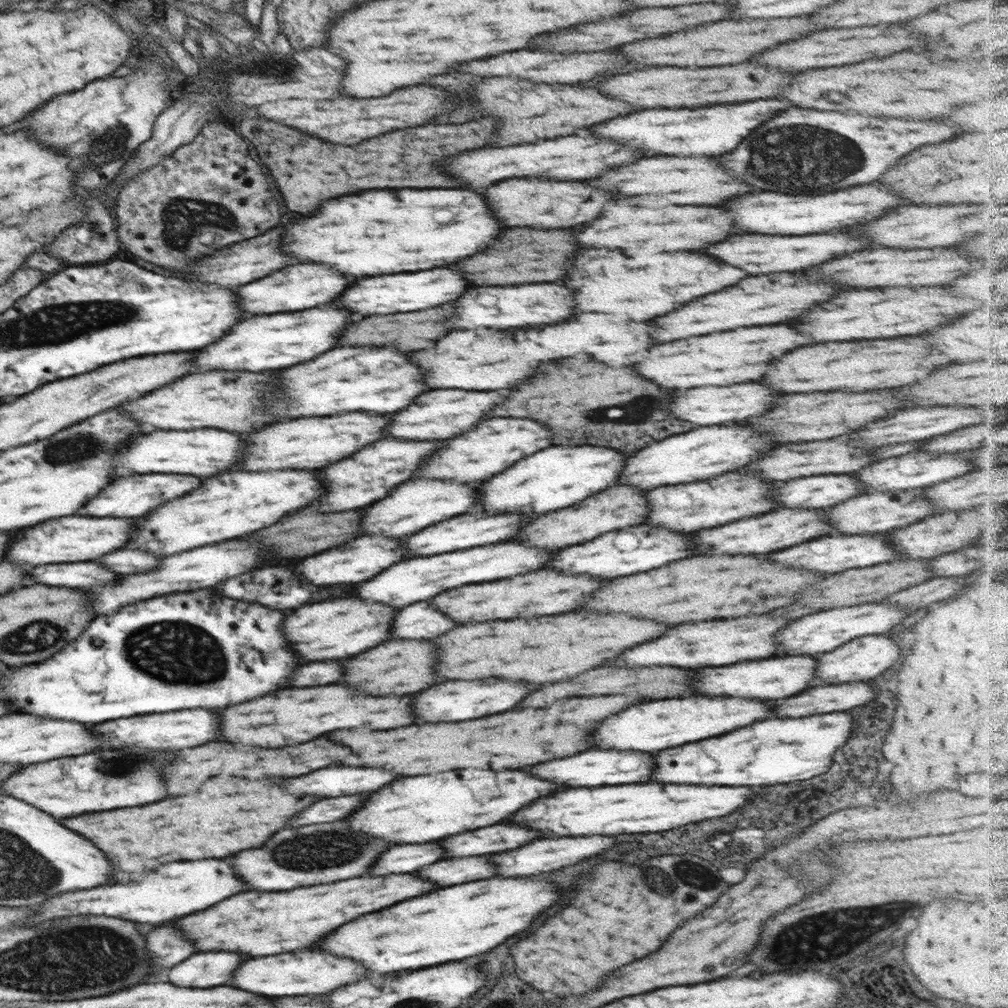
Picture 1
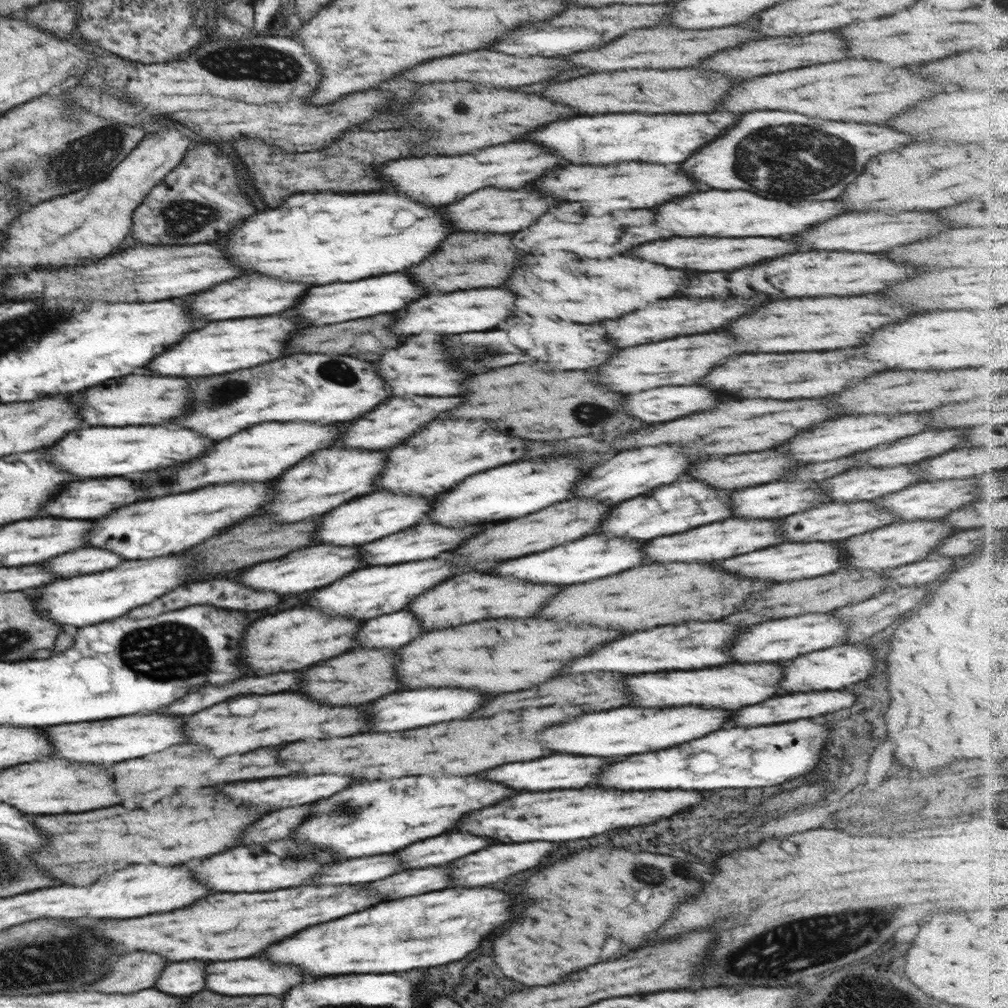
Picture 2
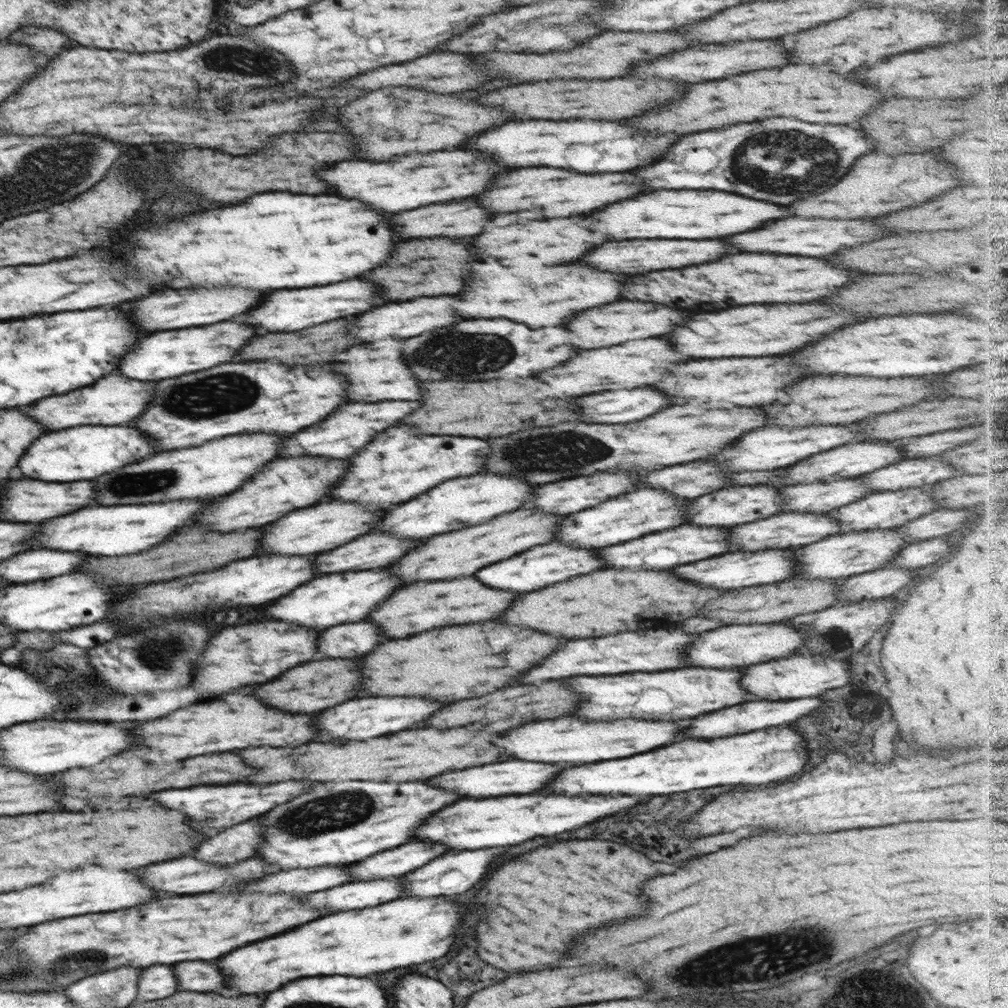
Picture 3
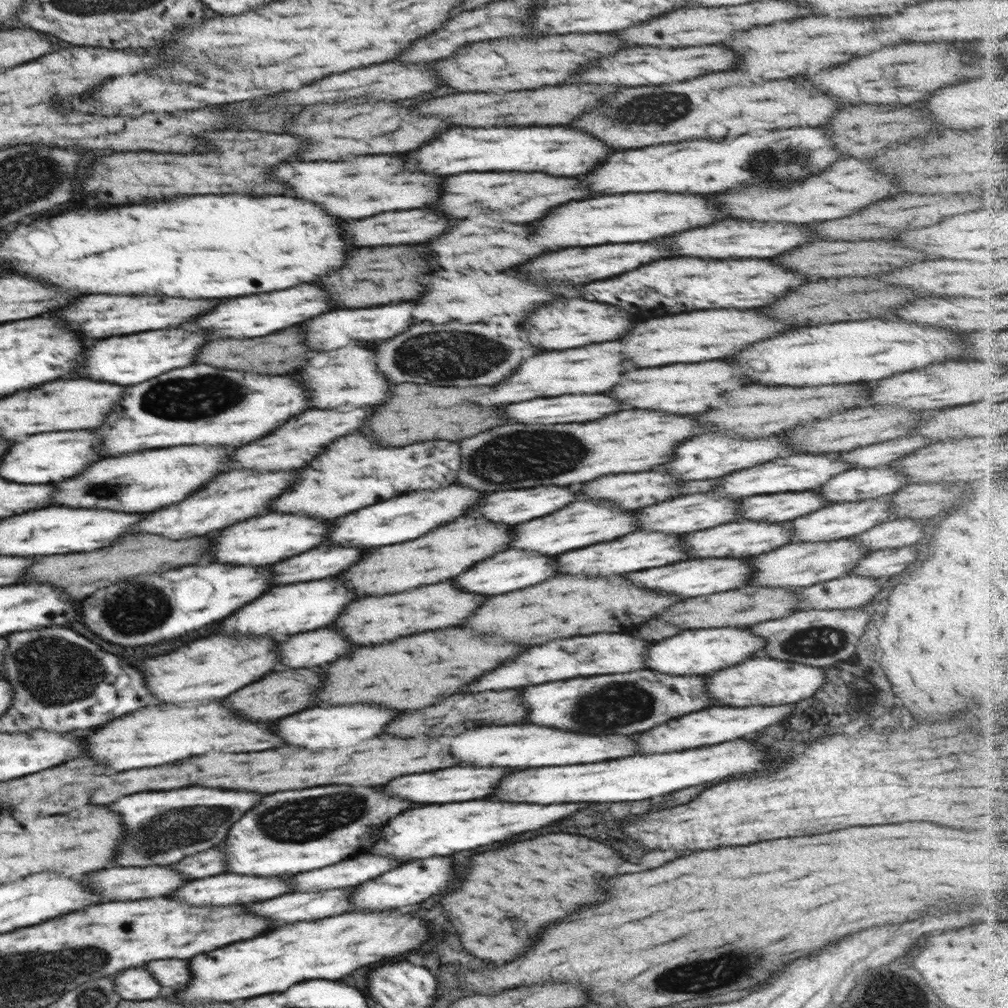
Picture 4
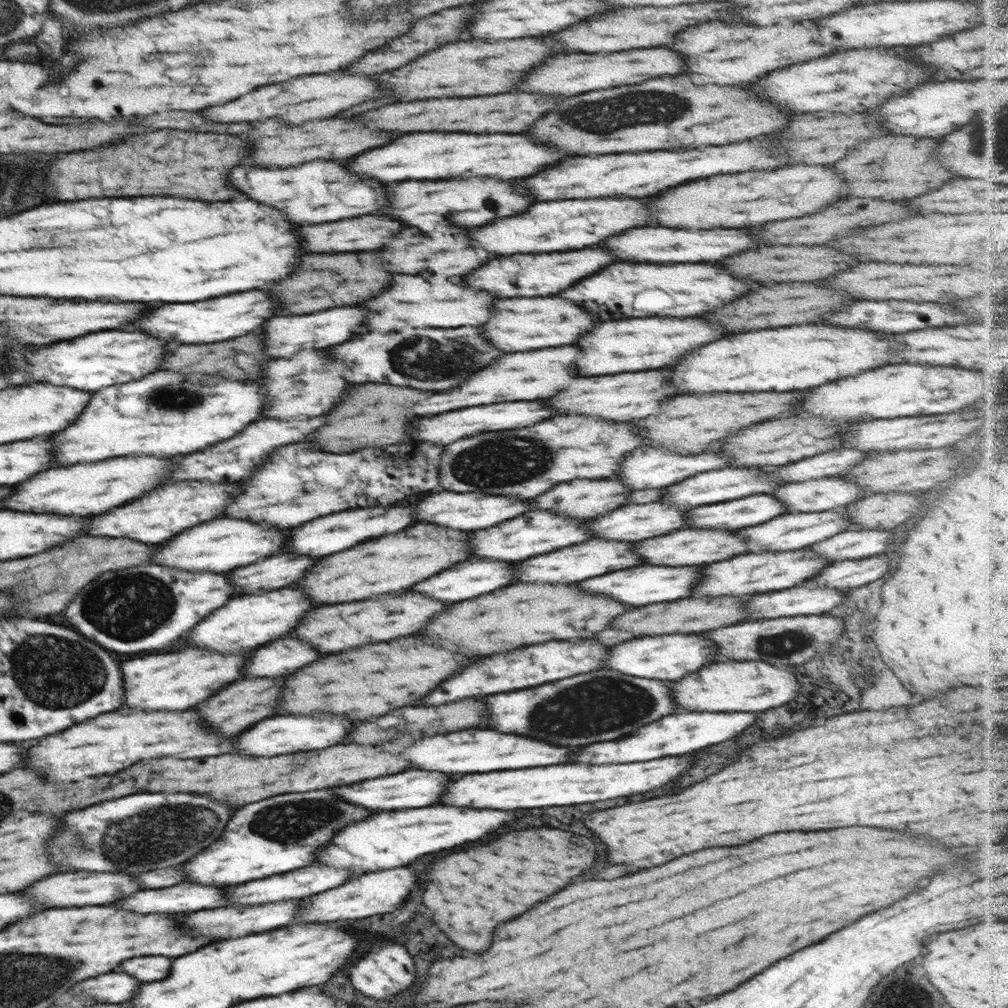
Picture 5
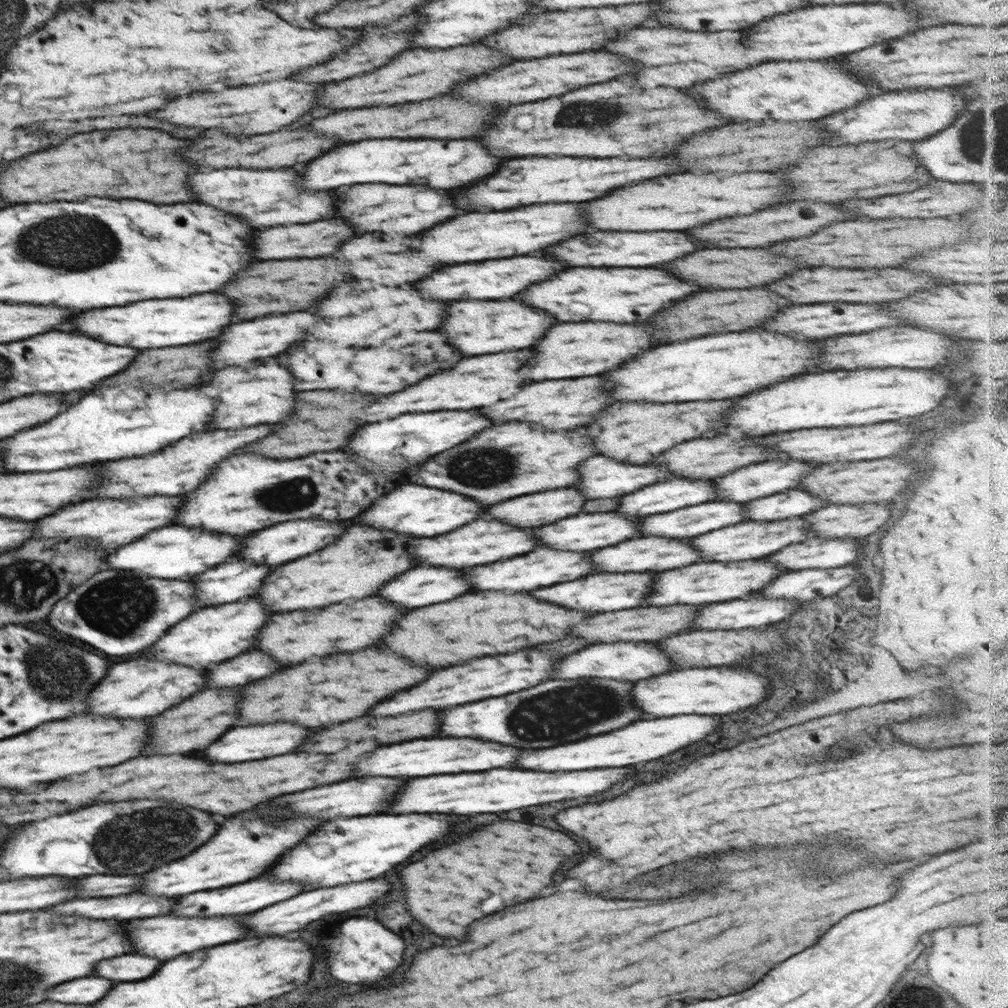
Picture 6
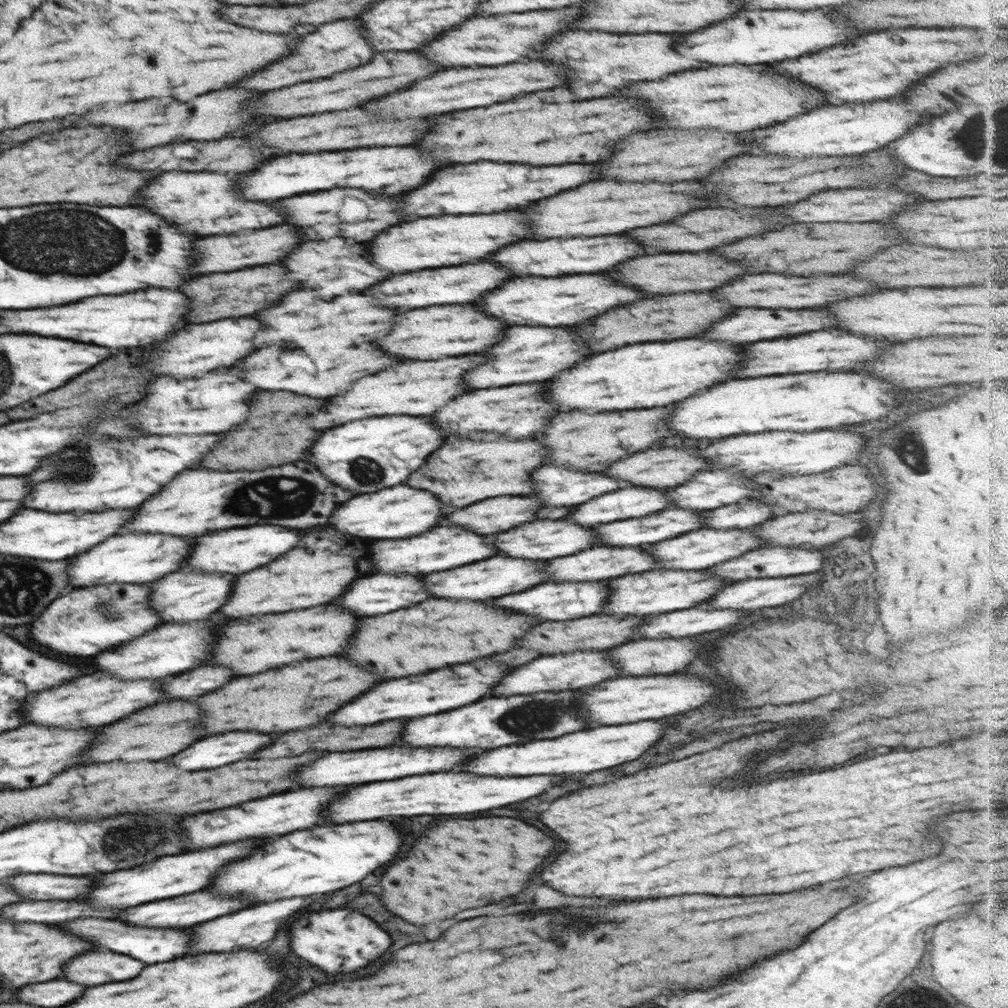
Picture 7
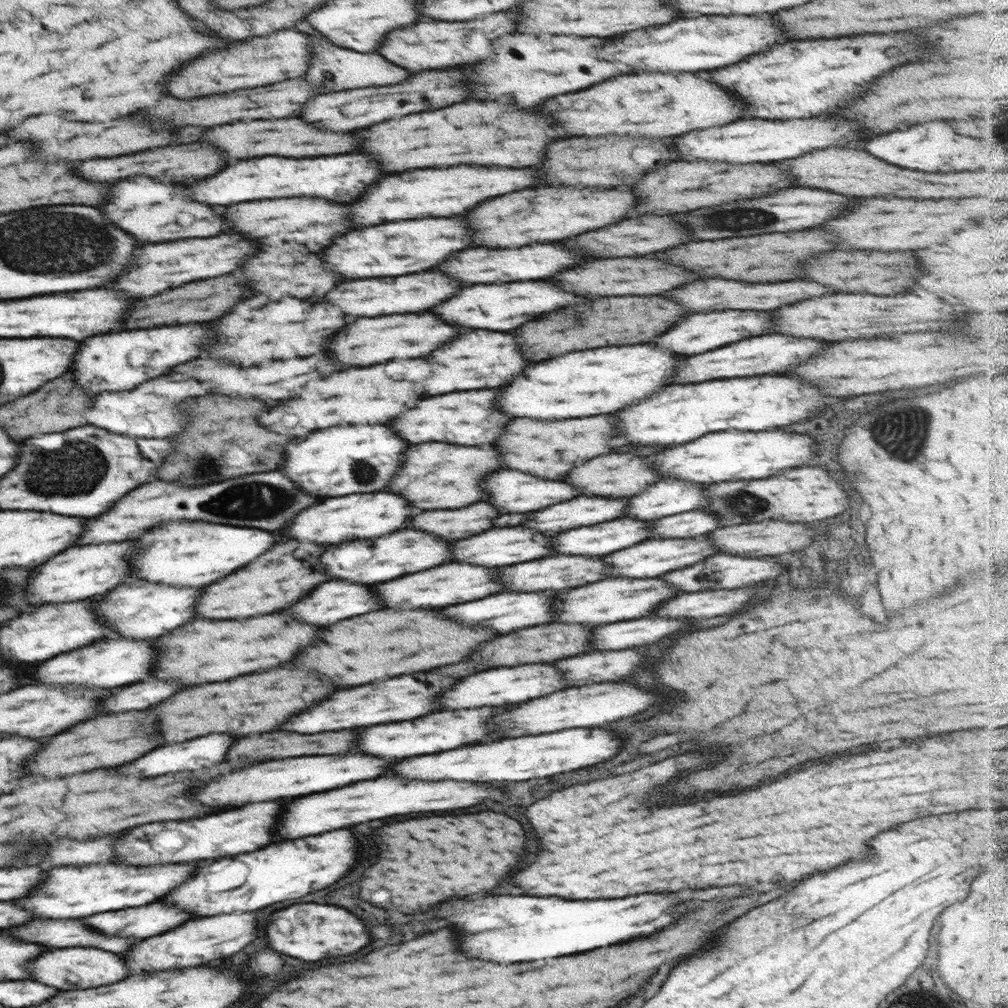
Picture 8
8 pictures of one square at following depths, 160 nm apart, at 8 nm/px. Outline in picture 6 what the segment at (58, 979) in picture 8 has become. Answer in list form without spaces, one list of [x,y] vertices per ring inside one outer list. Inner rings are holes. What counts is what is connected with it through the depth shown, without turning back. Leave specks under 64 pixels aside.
[[[124,954],[118,958],[108,958],[96,966],[94,974],[116,980],[116,982],[134,982],[134,980],[144,980],[154,974],[156,968],[160,968],[162,962],[156,958],[146,958],[138,954]]]

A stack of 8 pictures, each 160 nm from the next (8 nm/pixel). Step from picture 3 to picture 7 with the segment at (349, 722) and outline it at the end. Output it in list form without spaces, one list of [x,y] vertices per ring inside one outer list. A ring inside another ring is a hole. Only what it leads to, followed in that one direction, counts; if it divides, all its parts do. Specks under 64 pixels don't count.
[[[228,732],[194,742],[188,750],[170,756],[166,762],[180,770],[210,770],[244,760],[256,750],[270,744],[268,734],[258,732]]]

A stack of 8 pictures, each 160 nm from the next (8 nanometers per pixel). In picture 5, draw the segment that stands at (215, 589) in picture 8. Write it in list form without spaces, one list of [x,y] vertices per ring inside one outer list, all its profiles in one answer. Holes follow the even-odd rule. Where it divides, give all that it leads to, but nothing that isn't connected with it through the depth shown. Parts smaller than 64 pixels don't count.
[[[416,524],[408,526],[408,530],[400,534],[380,536],[376,540],[362,542],[356,548],[352,546],[348,550],[342,550],[340,554],[320,558],[320,562],[312,566],[308,576],[296,582],[296,588],[300,588],[316,604],[366,600],[376,594],[406,590],[412,584],[418,584],[420,580],[430,578],[462,560],[468,560],[466,532],[434,524]]]

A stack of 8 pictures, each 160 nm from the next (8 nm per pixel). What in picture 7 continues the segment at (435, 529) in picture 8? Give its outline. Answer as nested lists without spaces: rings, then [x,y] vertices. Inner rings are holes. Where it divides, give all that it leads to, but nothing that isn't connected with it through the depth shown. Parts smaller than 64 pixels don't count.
[[[500,496],[456,510],[448,514],[446,520],[476,534],[496,534],[500,530],[510,530],[524,522],[532,522],[538,508],[540,504],[536,498]]]

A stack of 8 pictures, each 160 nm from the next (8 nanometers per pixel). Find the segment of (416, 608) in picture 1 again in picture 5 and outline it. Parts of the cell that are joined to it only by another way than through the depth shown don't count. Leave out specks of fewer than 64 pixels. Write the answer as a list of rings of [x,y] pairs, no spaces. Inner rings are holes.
[[[282,638],[256,650],[244,666],[244,678],[274,678],[282,674],[292,674],[300,666],[306,666],[320,656],[306,642],[300,644],[296,638]]]

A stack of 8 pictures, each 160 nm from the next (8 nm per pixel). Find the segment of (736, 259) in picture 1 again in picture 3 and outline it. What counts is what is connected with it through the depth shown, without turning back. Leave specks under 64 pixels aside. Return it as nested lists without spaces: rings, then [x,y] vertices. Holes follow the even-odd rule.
[[[622,240],[622,242],[606,242],[596,246],[588,256],[580,258],[584,264],[608,270],[616,274],[640,274],[648,270],[666,270],[666,268],[684,268],[690,264],[704,264],[710,260],[716,260],[724,254],[734,254],[736,250],[720,240],[700,240],[700,242],[688,242],[688,240]]]

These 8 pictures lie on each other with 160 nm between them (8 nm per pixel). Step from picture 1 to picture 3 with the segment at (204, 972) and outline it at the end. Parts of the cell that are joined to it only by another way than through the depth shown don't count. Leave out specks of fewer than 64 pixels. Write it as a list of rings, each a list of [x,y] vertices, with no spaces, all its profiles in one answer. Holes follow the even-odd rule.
[[[152,966],[142,970],[138,980],[138,996],[142,1000],[160,1000],[178,992],[172,966]]]

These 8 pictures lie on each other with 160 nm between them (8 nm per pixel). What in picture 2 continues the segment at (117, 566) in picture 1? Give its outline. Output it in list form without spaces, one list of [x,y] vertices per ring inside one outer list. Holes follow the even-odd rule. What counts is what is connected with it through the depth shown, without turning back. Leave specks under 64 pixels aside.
[[[80,548],[68,554],[60,554],[60,558],[40,562],[40,566],[54,572],[56,576],[68,578],[68,576],[78,576],[78,574],[88,574],[88,572],[110,570],[121,562],[122,558],[118,554],[98,550],[98,548]]]

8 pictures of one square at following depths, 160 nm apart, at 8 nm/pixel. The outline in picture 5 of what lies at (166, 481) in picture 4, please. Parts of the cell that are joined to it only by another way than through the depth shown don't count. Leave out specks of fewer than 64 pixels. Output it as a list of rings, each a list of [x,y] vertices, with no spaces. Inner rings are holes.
[[[134,456],[134,458],[110,458],[106,462],[96,464],[76,464],[68,468],[50,468],[46,472],[36,474],[36,478],[28,478],[28,482],[16,484],[16,490],[2,502],[8,510],[20,510],[20,512],[36,512],[36,514],[68,514],[68,516],[90,516],[90,514],[102,514],[112,510],[114,506],[122,506],[124,502],[138,498],[140,494],[154,490],[154,486],[160,486],[160,480],[166,478],[168,468],[172,468],[173,457],[156,458],[156,456]]]

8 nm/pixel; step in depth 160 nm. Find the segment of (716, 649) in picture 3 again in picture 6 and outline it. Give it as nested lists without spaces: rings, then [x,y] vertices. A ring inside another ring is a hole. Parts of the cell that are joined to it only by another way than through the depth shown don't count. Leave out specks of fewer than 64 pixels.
[[[616,642],[616,644],[594,644],[576,654],[568,654],[560,660],[560,666],[552,672],[552,680],[572,680],[572,678],[607,678],[636,682],[670,672],[672,664],[652,642]]]

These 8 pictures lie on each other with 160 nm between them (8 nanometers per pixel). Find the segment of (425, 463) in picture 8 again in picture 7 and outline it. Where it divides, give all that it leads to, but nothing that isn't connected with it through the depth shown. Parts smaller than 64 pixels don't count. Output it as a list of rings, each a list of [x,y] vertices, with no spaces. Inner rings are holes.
[[[474,434],[476,440],[464,440],[450,436],[444,440],[440,450],[432,452],[428,462],[412,472],[406,480],[408,486],[428,490],[444,506],[464,508],[474,502],[496,498],[496,496],[526,496],[532,492],[530,472],[542,466],[546,448],[534,440],[506,440],[498,434]]]

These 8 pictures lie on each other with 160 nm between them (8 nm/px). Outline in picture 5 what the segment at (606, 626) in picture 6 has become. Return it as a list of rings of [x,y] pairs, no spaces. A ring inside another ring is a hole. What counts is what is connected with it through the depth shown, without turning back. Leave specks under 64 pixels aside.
[[[716,596],[716,598],[682,598],[676,602],[664,602],[664,604],[652,604],[634,608],[626,614],[620,614],[614,618],[608,626],[620,628],[626,632],[632,632],[634,636],[660,636],[660,634],[692,634],[692,632],[704,632],[714,630],[722,626],[730,626],[744,620],[742,610],[742,598],[738,596]]]

